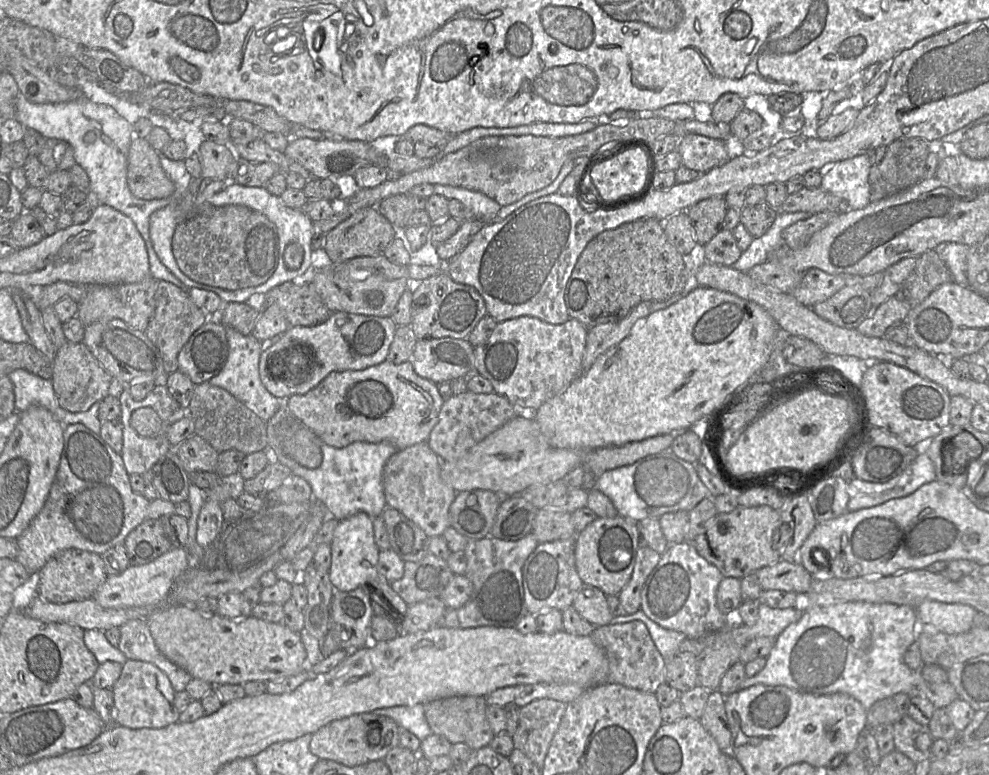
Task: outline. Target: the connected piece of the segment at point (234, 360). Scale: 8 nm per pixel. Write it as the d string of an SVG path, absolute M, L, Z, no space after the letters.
M225 326L229 343L229 354L221 372L208 382L228 391L237 400L267 423L284 406L284 402L270 394L261 382L259 361L264 345L252 334L242 335L231 327Z

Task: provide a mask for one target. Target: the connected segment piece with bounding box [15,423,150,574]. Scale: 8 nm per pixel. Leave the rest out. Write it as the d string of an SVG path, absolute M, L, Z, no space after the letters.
M83 424L65 426L64 447L55 480L46 503L25 531L16 539L18 554L15 558L29 574L37 574L58 553L67 549L78 549L103 554L107 550L123 545L126 536L147 519L150 501L133 492L130 475L122 457L117 454L99 434Z

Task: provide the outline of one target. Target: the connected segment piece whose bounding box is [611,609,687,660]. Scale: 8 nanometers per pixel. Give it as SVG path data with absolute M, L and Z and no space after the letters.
M641 609L633 614L614 615L611 624L631 621L641 621L645 624L654 644L665 660L670 660L679 653L681 643L687 638L683 633L661 627L648 618Z

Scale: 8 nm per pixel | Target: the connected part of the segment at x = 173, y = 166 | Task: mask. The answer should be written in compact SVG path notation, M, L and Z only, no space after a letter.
M20 92L15 98L15 117L26 129L34 129L43 135L45 138L53 138L64 140L69 143L73 150L76 163L80 165L87 173L90 186L89 191L93 192L99 199L101 205L108 205L124 215L132 219L136 228L138 229L140 235L142 236L149 258L149 267L151 276L159 281L167 281L175 286L179 287L181 290L189 294L189 289L186 287L178 278L176 278L173 273L164 266L160 259L158 258L150 238L149 222L150 216L155 211L168 206L170 203L178 204L182 198L184 198L188 193L188 188L192 179L192 176L187 171L184 161L171 160L160 154L160 162L165 170L168 177L174 183L175 191L174 193L163 199L156 200L144 200L135 197L129 189L127 183L127 167L128 167L128 153L130 149L131 142L134 138L133 125L130 124L124 117L117 113L117 111L109 105L95 103L86 97L81 97L75 101L65 102L65 103L47 103L47 104L36 104L29 102Z

